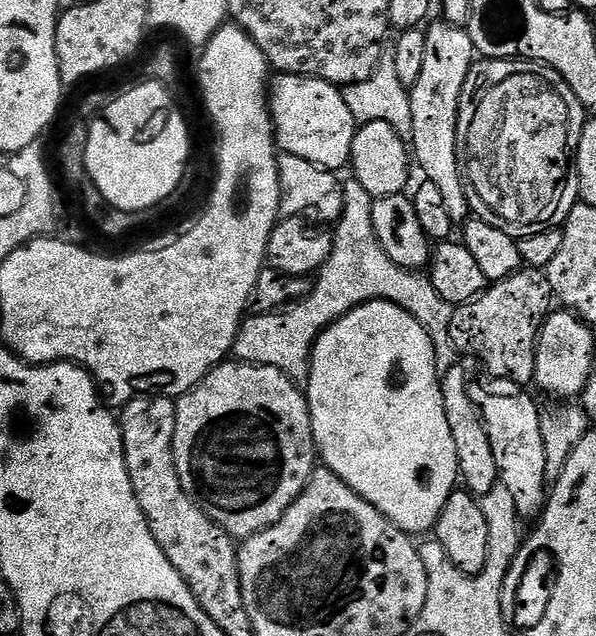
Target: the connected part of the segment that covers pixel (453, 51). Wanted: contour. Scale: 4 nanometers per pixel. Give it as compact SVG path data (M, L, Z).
M432 22L426 28L425 62L421 68L421 77L417 85L410 88L413 117L413 159L424 171L426 182L437 185L441 198L445 201L445 210L449 212L452 224L462 225L469 218L469 208L465 189L461 185L461 173L457 169L457 117L461 89L471 64L476 62L477 52L471 36L461 27L449 22Z

